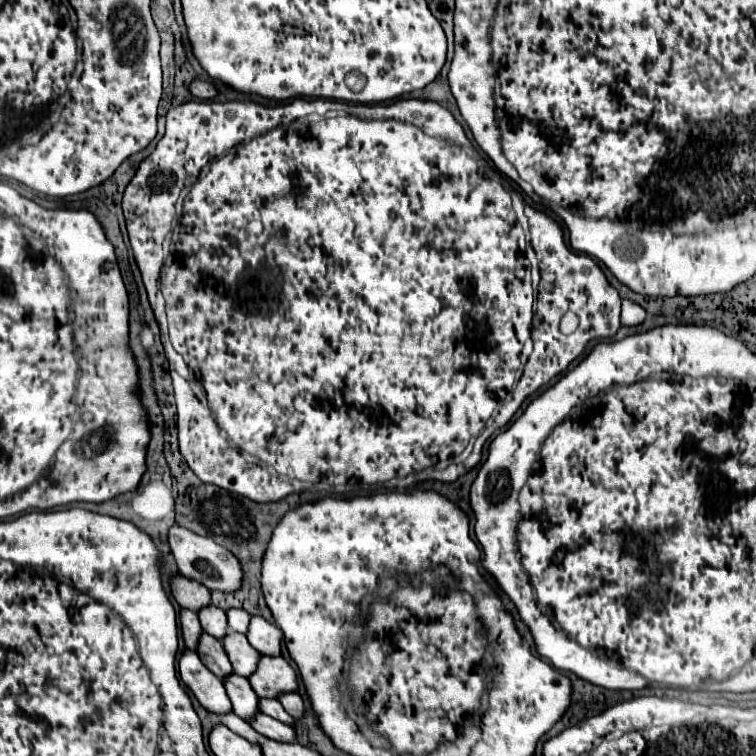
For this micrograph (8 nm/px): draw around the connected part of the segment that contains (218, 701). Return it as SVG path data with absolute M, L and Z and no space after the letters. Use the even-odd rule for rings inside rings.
M183 650L179 658L179 674L205 710L215 714L231 712L231 702L225 694L223 682L203 666L195 650Z

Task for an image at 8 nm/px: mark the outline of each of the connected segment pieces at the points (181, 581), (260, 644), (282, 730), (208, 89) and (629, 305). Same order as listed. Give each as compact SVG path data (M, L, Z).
M181 574L171 576L171 592L181 608L189 608L193 612L201 610L211 600L211 592L201 582L195 582Z
M251 616L247 640L249 644L267 656L279 656L281 654L281 630L273 624L269 624L261 616Z
M255 714L249 724L263 736L273 738L273 740L283 740L283 742L293 742L295 740L295 730L291 730L289 724L283 724L267 714Z
M193 80L189 84L189 92L195 96L195 98L201 98L201 100L209 100L217 94L215 90L215 84L213 82L203 82L203 80Z
M623 300L623 310L621 310L621 324L623 326L639 326L645 320L645 310L629 300Z

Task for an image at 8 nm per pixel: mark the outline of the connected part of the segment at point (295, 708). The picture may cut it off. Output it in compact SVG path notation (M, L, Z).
M283 692L277 696L277 700L281 702L281 706L287 710L287 714L291 714L293 718L303 716L305 706L303 706L303 698L297 692Z

